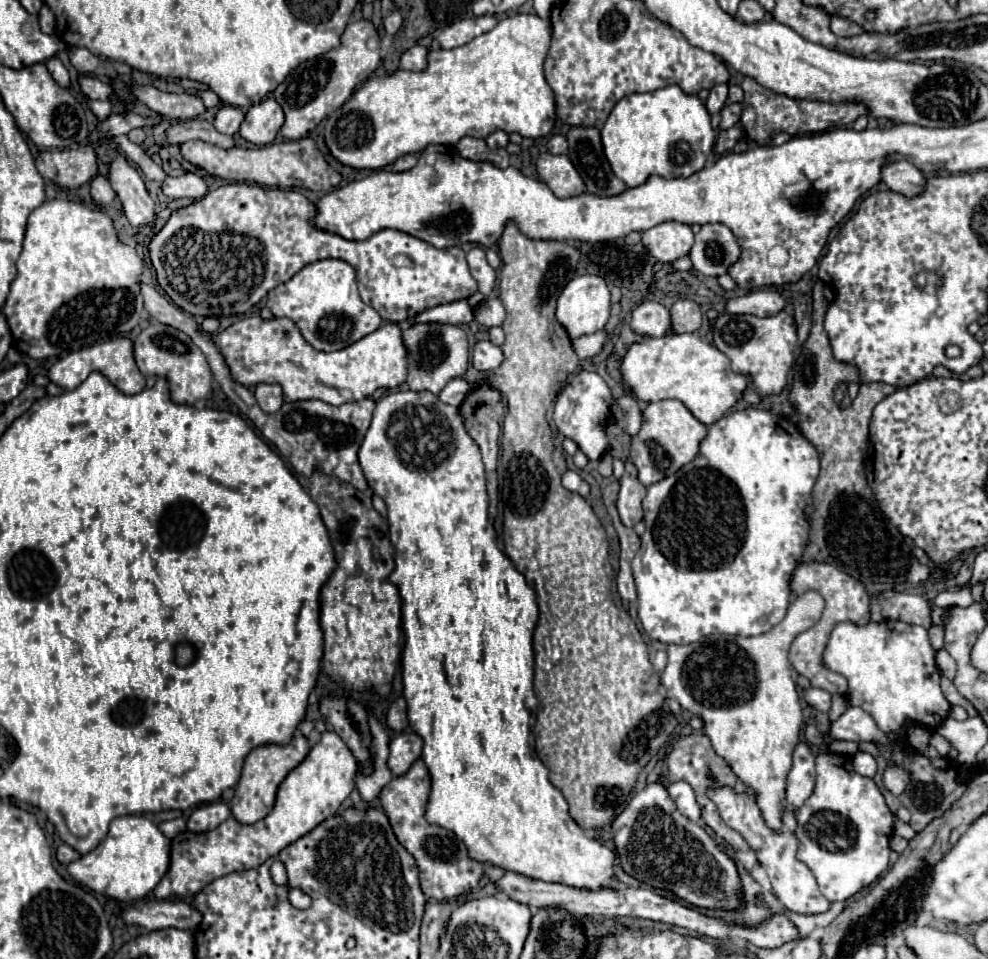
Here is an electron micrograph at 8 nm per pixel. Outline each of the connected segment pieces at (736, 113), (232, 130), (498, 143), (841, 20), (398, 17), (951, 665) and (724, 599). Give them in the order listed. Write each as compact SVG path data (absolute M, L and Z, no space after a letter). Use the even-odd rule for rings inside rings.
M733 103L733 105L725 105L721 109L721 129L729 129L733 127L739 119L741 119L741 113L743 113L743 105L741 103Z
M223 107L215 115L215 127L225 135L235 135L245 119L245 113L239 107Z
M493 131L485 137L485 143L489 149L499 149L507 145L507 133L505 131Z
M833 15L833 17L831 17L831 31L833 31L837 37L851 37L851 35L861 35L865 29L863 29L861 25L857 25L855 21L851 21L851 19Z
M395 9L387 19L385 19L385 31L389 33L389 35L395 35L399 29L401 29L401 25L403 25L403 15L401 15L401 11L399 9Z
M939 651L937 653L937 667L941 671L941 675L945 675L947 679L953 679L957 673L957 665L953 661L953 657L947 651Z
M755 407L733 411L721 421L709 425L709 431L705 439L701 441L699 455L681 467L675 477L669 481L659 481L651 487L647 487L647 497L643 499L645 509L645 533L641 537L641 569L633 569L635 585L637 585L637 601L639 601L639 619L645 629L645 633L661 643L695 643L705 635L711 633L723 633L723 635L761 635L769 629L773 629L787 613L789 607L789 579L793 569L801 563L803 549L807 545L809 537L809 515L811 515L811 491L815 485L815 479L819 475L819 457L815 447L799 433L799 429L785 419L777 417L771 411L761 411Z

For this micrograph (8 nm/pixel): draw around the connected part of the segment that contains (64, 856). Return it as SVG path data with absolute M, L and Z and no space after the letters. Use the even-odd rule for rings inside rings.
M59 845L59 849L57 849L57 861L59 863L63 863L63 865L69 865L69 863L73 863L73 861L77 861L81 855L75 851L75 849L71 849L69 845Z

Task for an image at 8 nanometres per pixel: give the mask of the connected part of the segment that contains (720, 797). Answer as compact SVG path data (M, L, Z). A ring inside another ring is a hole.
M721 787L721 789L709 789L709 797L717 805L721 819L729 827L739 831L745 837L745 841L749 843L749 847L757 853L759 863L765 867L765 871L771 879L773 891L775 891L777 899L785 905L785 909L789 909L793 913L801 913L801 915L815 915L815 913L829 911L831 901L819 891L819 885L817 885L813 873L807 869L807 865L795 857L795 851L797 851L797 839L793 835L795 815L791 811L785 811L783 827L781 827L781 831L775 833L765 825L753 795L739 795L729 787Z

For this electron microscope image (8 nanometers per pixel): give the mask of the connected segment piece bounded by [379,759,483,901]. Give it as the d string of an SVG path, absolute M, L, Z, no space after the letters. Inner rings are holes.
M417 759L405 775L393 777L393 781L383 787L379 799L385 815L389 817L395 837L417 861L419 883L425 897L435 901L447 901L463 893L469 893L479 885L479 879L483 877L483 863L467 857L467 849L455 837L455 833L449 833L447 829L429 825L425 821L425 805L429 791L431 791L431 779L427 767L423 759Z

